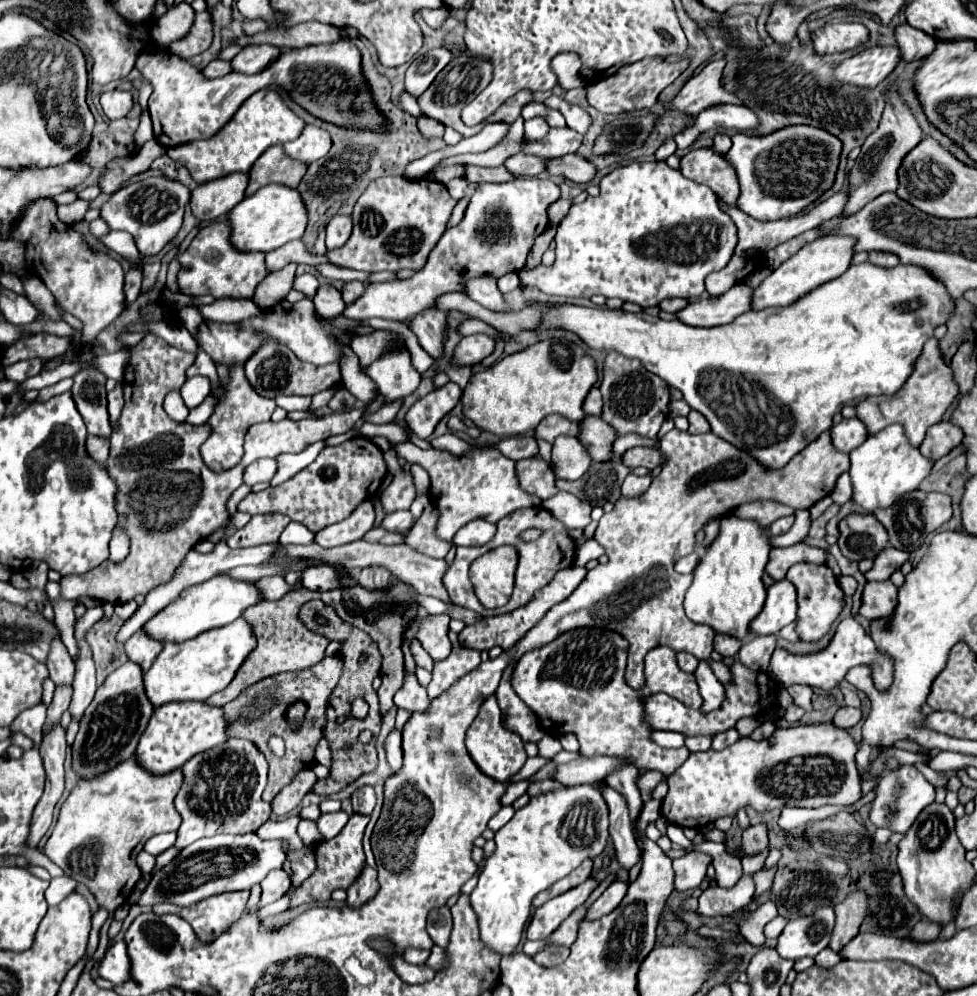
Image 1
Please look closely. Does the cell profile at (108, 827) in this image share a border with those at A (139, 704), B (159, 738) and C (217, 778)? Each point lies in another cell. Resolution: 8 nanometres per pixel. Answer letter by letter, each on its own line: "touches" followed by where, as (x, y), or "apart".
A: touches (107, 769)
B: touches (153, 772)
C: touches (175, 797)

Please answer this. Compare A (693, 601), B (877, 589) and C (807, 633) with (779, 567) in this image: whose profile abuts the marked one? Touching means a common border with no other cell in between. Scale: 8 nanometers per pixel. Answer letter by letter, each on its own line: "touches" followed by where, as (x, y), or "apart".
A: touches (767, 559)
B: apart
C: touches (802, 562)

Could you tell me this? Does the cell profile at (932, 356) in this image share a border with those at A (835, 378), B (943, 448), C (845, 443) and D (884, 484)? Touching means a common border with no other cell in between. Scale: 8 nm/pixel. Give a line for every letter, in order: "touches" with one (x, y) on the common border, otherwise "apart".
A: touches (905, 381)
B: touches (927, 429)
C: touches (864, 423)
D: touches (904, 431)

